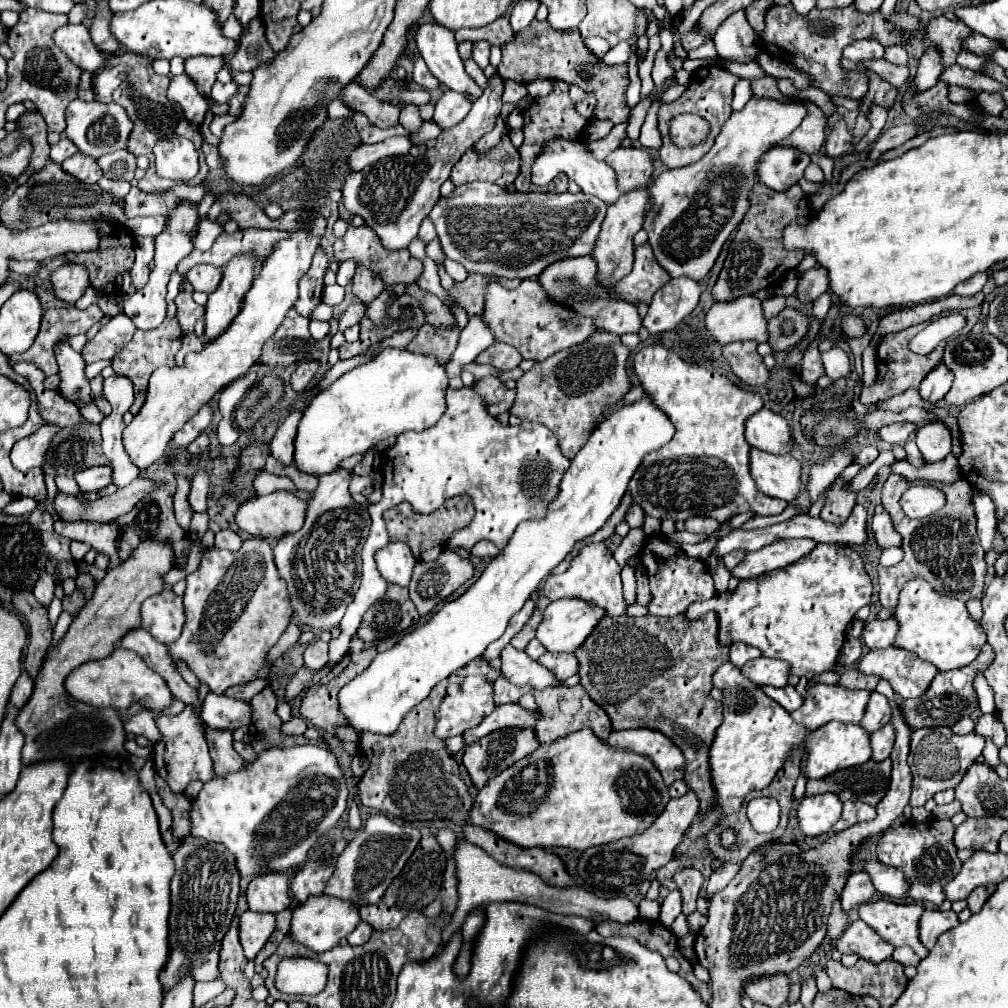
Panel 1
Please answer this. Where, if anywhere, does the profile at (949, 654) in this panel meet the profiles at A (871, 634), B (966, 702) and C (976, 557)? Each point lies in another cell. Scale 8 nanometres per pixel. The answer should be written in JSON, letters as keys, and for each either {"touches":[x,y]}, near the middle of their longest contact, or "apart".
{"A":{"touches":[898,628]},"B":{"touches":[964,665]},"C":{"touches":[932,587]}}

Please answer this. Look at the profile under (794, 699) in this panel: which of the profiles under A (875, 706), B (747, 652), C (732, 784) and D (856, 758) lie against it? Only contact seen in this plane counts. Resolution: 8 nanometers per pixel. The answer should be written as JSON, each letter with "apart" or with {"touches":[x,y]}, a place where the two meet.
{"A":"apart","B":"apart","C":{"touches":[774,700]},"D":"apart"}

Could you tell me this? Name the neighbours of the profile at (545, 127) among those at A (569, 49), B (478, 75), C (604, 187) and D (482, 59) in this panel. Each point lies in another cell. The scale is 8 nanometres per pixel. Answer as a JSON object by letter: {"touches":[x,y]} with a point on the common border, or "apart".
{"A":{"touches":[563,80]},"B":"apart","C":{"touches":[567,139]},"D":"apart"}

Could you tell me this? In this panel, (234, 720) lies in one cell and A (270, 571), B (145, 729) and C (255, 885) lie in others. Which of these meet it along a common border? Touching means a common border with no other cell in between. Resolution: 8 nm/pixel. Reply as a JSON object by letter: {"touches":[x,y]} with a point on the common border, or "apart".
{"A":{"touches":[217,692]},"B":"apart","C":"apart"}

